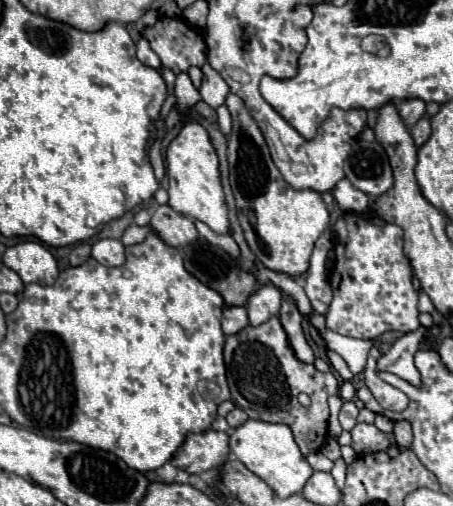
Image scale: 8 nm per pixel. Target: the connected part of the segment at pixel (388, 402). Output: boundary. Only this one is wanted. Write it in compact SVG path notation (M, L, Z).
M371 348L369 358L367 358L367 366L365 366L365 382L367 388L373 392L375 400L385 408L385 410L393 410L393 412L401 412L405 410L405 406L409 404L409 398L405 398L405 394L401 394L397 388L393 386L383 386L383 380L379 380L377 370L375 370L375 362L379 358L379 350Z

